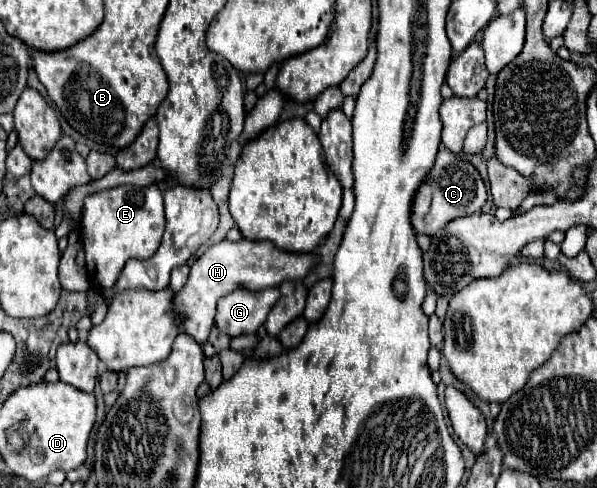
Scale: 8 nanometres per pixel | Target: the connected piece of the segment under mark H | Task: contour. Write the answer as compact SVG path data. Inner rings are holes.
M246 238L238 242L222 240L210 246L194 262L186 286L176 294L174 308L178 314L184 316L182 330L188 336L192 336L198 344L204 344L214 326L218 298L236 288L258 292L264 288L278 288L286 280L300 280L300 278L304 280L318 262L320 262L318 252L288 252L272 246L270 242L252 242Z

